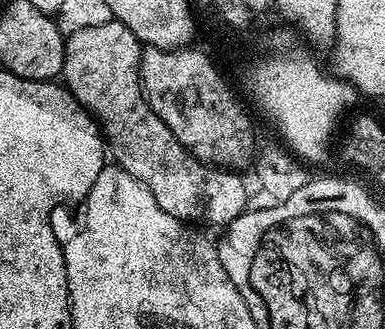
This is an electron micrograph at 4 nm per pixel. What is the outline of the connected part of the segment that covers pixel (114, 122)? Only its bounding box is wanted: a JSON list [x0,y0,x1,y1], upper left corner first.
[61,19,248,227]

